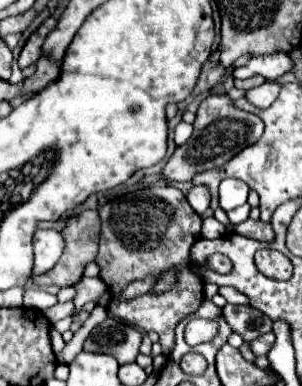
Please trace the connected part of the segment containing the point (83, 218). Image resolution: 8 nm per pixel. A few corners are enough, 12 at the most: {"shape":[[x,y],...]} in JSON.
{"shape":[[98,210],[66,216],[64,254],[36,286],[74,286],[98,254]]}

